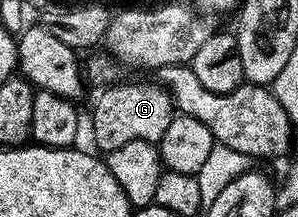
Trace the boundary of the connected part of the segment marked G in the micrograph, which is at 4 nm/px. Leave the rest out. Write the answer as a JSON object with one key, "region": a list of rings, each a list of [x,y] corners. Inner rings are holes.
{"region":[[[111,83],[103,87],[94,104],[94,144],[102,154],[120,150],[127,142],[147,140],[157,144],[164,138],[164,130],[174,120],[176,109],[174,99],[161,83],[154,84],[118,84]]]}

